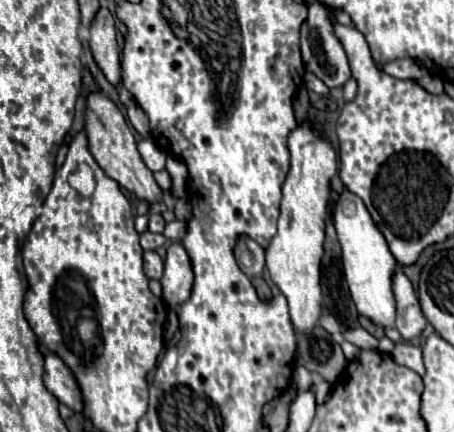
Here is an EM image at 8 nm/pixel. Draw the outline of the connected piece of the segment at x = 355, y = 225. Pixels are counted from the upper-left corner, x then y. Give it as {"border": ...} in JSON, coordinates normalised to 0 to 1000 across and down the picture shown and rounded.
{"border":[[[760,440],[751,449],[738,477],[733,509],[742,528],[742,551],[751,565],[756,630],[791,727],[813,736],[822,750],[839,759],[866,759],[870,722],[874,722],[870,685],[866,685],[866,634],[879,616],[870,593],[857,583],[857,569],[848,565],[848,551],[839,546],[835,528],[822,519],[822,505],[813,500],[800,463],[778,444]]]}

